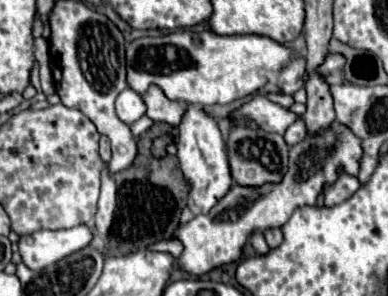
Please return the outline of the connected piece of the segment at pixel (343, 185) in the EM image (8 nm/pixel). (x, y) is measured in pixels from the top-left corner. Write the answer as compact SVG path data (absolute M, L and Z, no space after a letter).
M340 175L340 179L324 193L324 207L334 207L334 205L344 203L358 191L358 187L360 187L360 183L356 177Z

